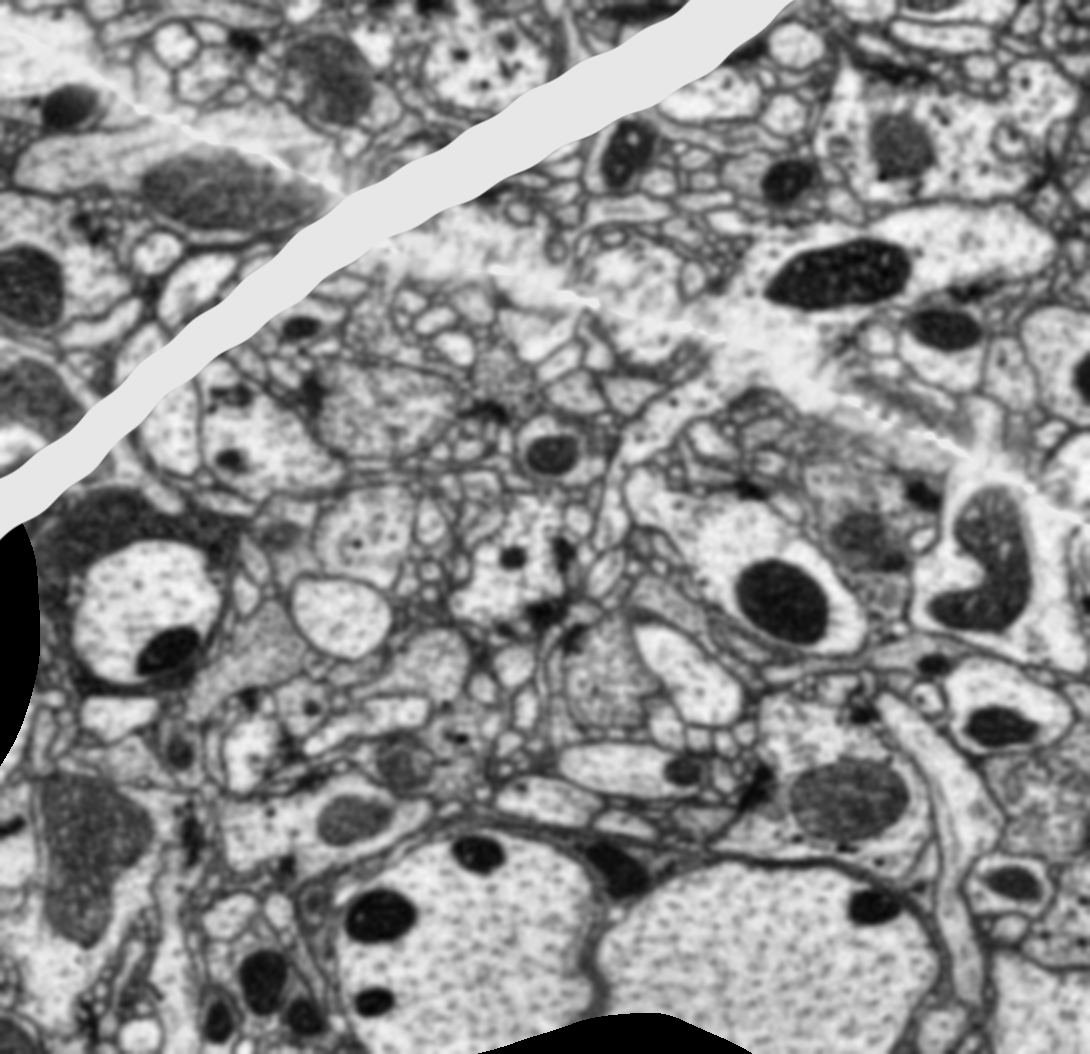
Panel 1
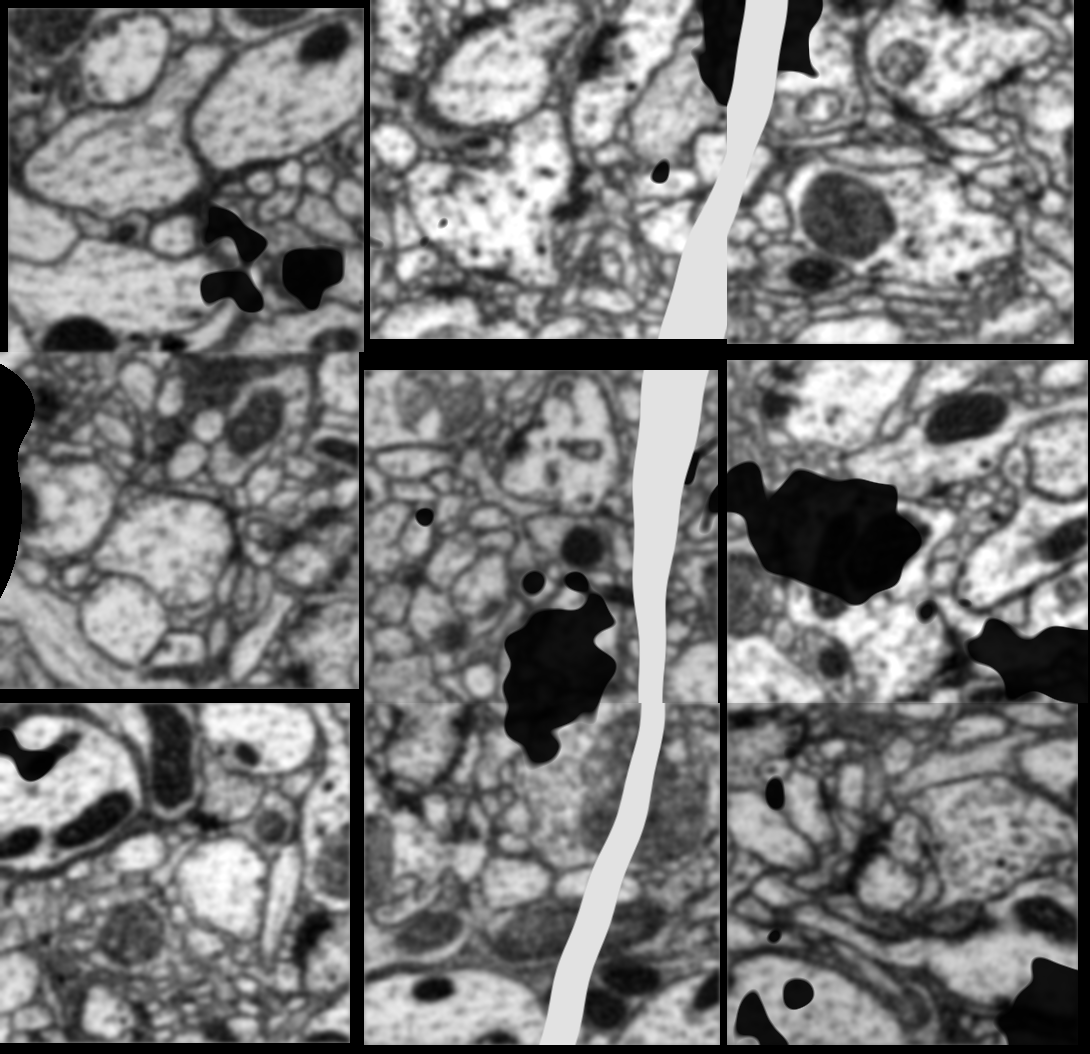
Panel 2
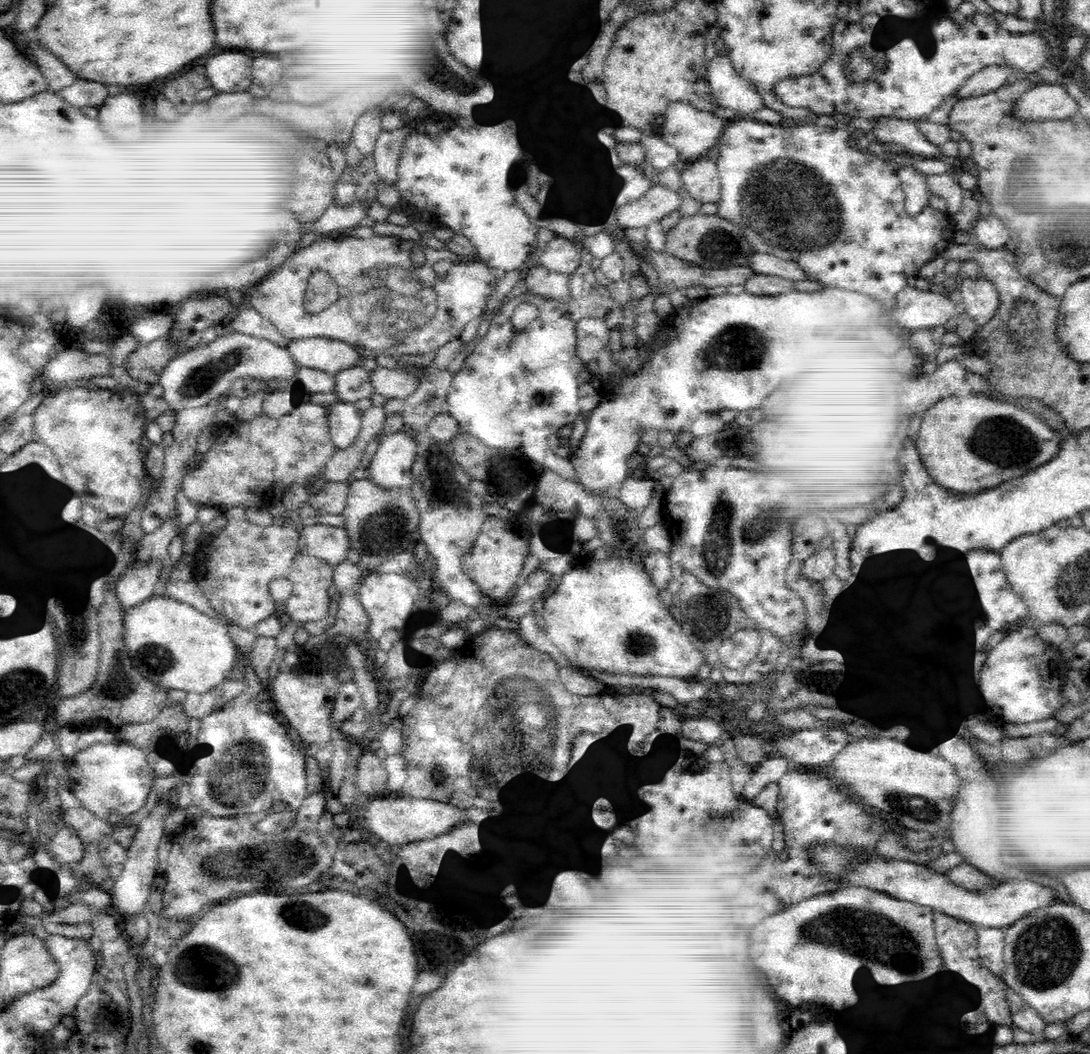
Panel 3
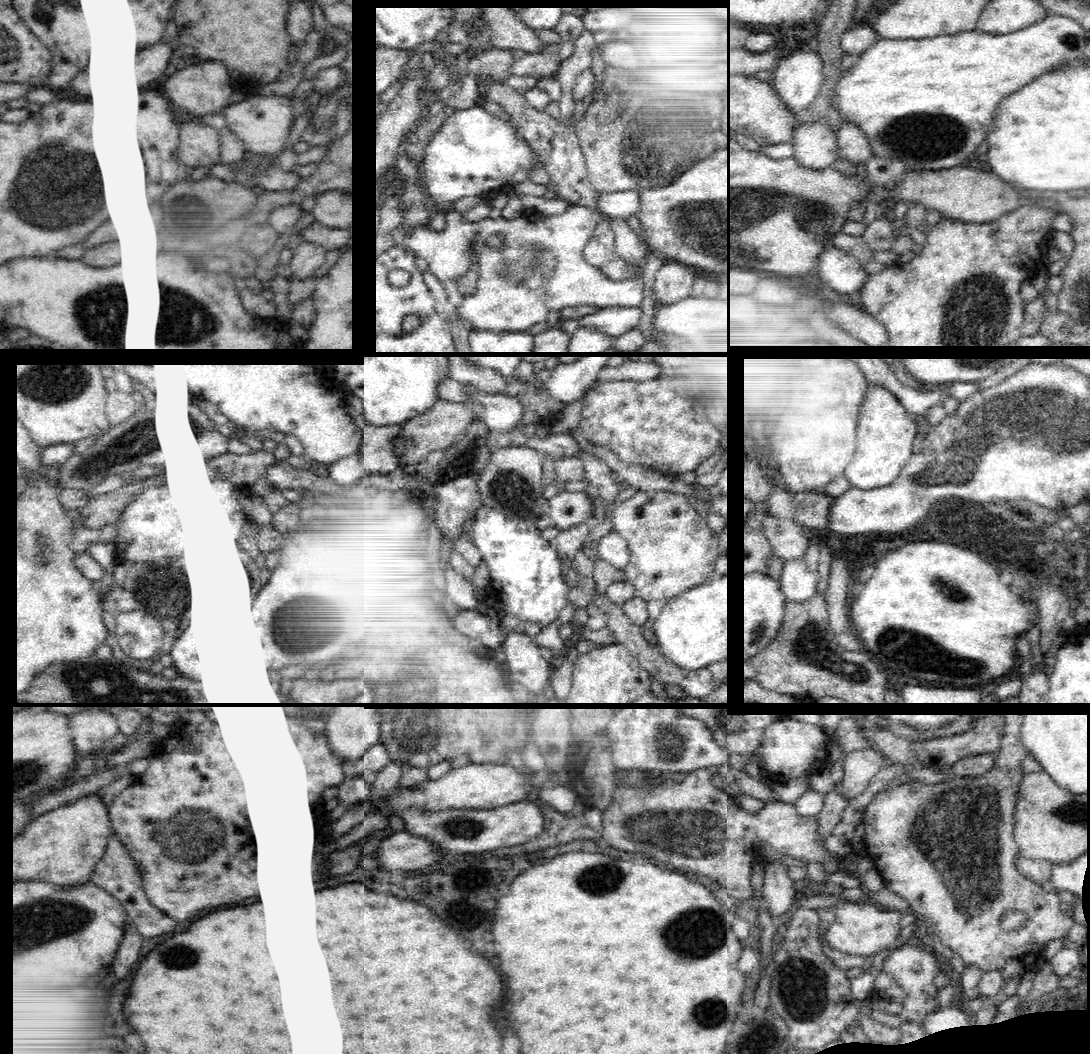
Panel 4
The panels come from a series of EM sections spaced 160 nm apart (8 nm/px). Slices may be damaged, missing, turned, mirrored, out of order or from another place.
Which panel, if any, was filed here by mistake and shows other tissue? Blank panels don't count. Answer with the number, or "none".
none

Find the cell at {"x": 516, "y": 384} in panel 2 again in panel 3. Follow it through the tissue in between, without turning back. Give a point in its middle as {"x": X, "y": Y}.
{"x": 540, "y": 282}

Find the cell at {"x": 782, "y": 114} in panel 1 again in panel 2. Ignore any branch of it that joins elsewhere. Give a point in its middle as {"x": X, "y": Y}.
{"x": 769, "y": 212}

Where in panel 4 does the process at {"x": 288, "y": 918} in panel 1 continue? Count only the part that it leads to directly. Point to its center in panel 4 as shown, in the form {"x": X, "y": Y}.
{"x": 779, "y": 892}

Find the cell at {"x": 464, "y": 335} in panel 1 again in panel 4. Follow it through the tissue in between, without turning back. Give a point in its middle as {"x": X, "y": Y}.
{"x": 569, "y": 381}

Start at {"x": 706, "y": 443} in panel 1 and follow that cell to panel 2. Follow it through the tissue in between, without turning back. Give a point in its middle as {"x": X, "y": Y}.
{"x": 544, "y": 467}

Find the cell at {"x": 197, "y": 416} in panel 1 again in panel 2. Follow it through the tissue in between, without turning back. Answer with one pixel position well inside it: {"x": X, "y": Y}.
{"x": 120, "y": 616}

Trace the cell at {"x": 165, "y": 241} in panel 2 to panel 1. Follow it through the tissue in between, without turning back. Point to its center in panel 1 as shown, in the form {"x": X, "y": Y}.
{"x": 174, "y": 42}

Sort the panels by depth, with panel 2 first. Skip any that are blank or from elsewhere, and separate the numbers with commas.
2, 3, 4, 1

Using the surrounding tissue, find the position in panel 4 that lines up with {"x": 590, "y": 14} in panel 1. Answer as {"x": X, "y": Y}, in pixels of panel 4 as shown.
{"x": 389, "y": 100}

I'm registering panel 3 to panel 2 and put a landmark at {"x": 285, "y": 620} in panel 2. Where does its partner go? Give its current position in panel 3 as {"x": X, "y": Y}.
{"x": 196, "y": 530}

